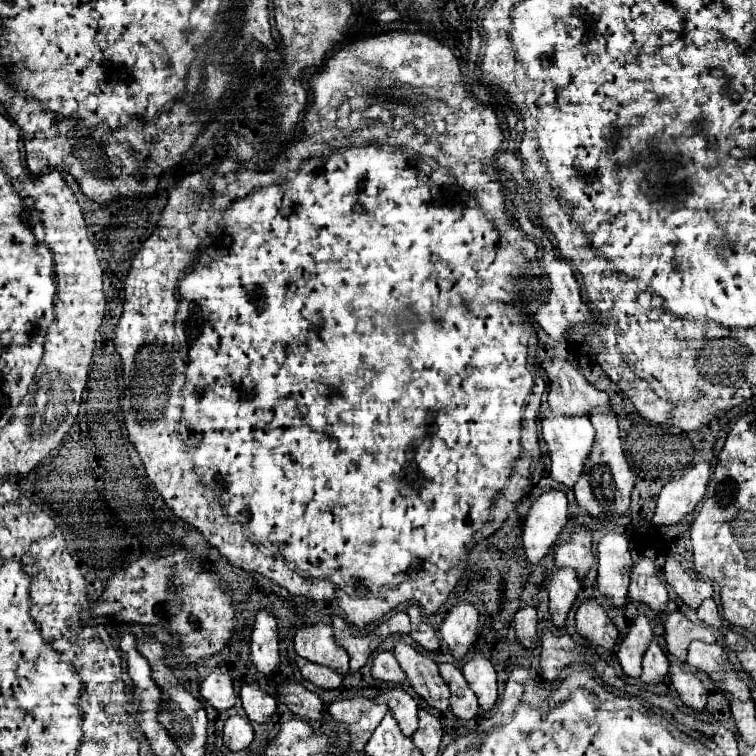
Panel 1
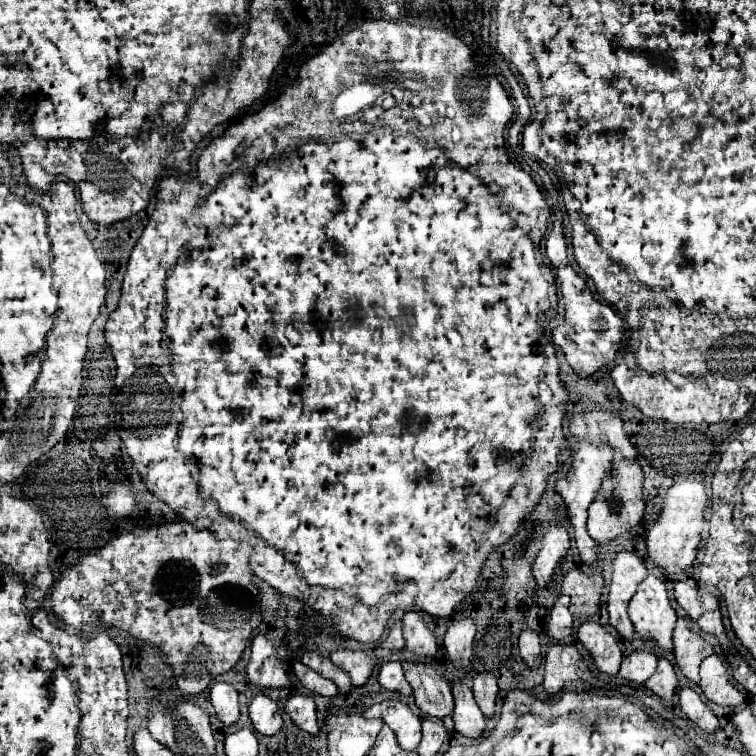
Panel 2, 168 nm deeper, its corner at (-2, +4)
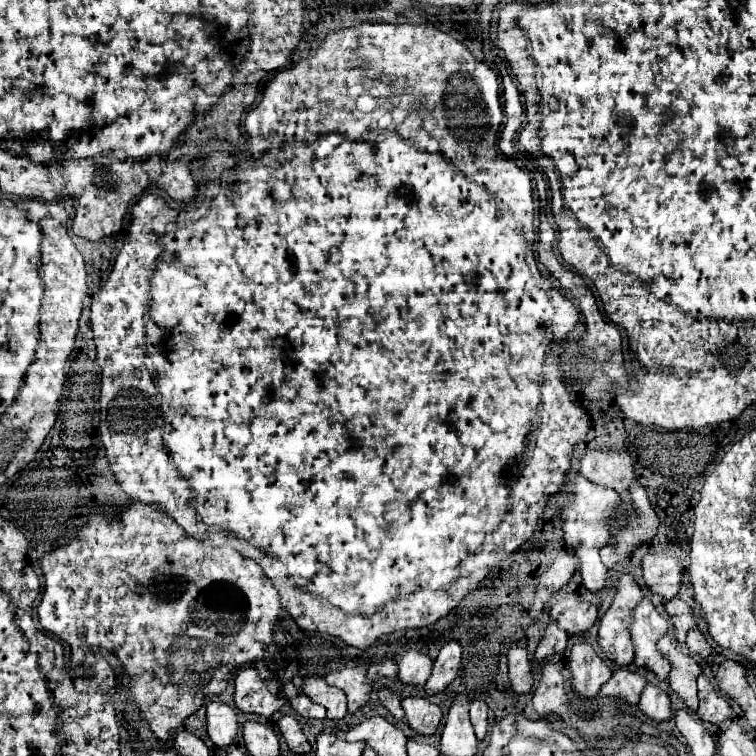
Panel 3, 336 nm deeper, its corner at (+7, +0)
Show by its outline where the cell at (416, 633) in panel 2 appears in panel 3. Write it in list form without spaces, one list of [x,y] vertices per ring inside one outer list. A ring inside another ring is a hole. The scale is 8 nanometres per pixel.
[[[407,649],[399,655],[399,681],[403,685],[415,685],[415,687],[423,687],[425,681],[429,679],[431,673],[431,665],[433,661],[415,651],[415,649]]]

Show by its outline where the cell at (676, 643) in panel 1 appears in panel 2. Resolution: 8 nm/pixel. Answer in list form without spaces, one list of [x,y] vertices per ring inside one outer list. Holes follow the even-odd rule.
[[[678,617],[676,629],[674,629],[674,655],[676,663],[680,665],[682,673],[692,681],[698,683],[698,667],[702,657],[708,657],[708,653],[714,653],[714,645],[706,641],[702,635],[694,635],[694,631],[688,627],[688,621],[684,617]]]

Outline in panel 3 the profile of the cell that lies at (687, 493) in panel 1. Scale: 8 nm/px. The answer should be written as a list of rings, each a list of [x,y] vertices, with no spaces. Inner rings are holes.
[[[649,551],[641,563],[645,585],[659,595],[665,603],[677,597],[681,589],[681,569],[677,559],[667,557],[661,551]]]

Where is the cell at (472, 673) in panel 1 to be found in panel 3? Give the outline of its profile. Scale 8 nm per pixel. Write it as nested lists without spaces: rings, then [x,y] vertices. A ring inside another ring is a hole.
[[[473,701],[471,703],[471,725],[475,729],[475,735],[477,739],[485,739],[485,733],[487,733],[487,703],[485,701]]]

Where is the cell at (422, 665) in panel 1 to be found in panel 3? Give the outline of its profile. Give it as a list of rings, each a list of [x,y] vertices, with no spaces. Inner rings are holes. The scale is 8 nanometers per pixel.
[[[405,697],[403,709],[409,727],[419,735],[433,735],[443,717],[441,709],[423,697]]]

